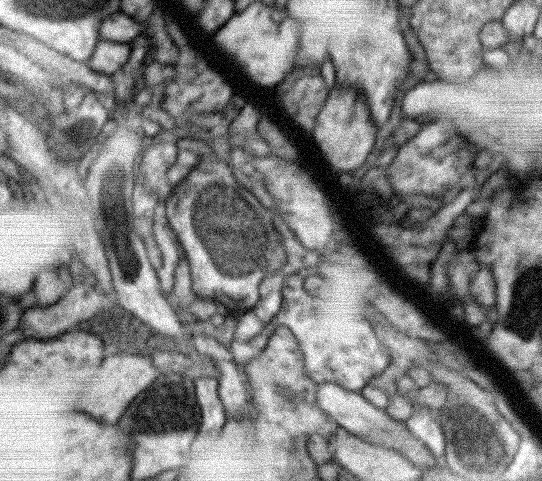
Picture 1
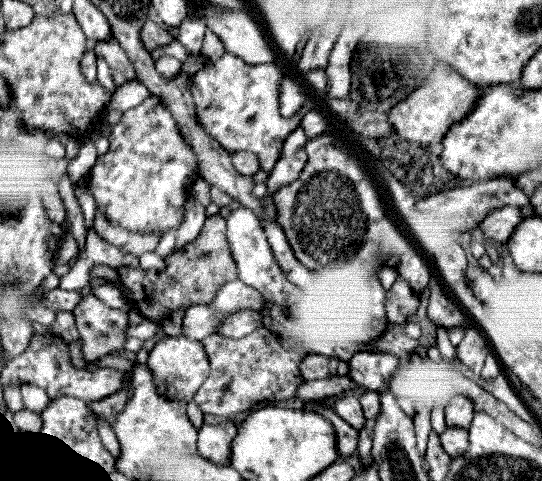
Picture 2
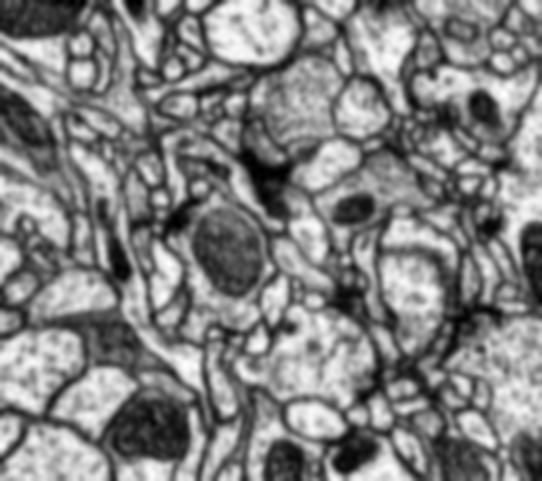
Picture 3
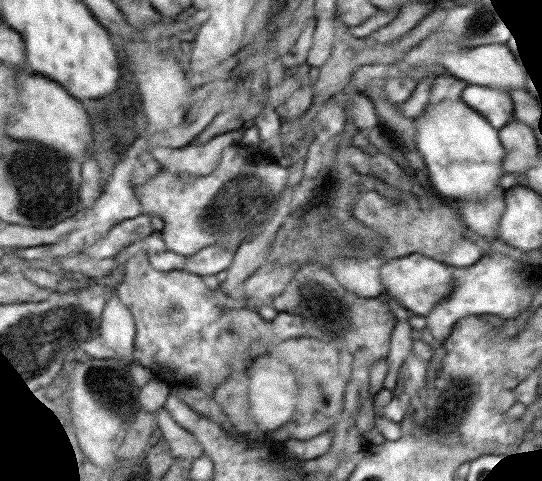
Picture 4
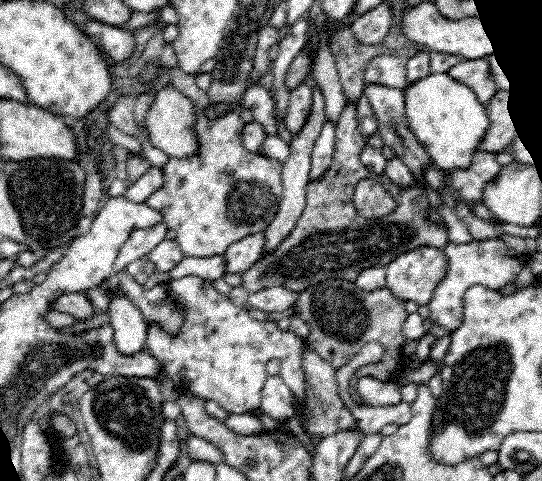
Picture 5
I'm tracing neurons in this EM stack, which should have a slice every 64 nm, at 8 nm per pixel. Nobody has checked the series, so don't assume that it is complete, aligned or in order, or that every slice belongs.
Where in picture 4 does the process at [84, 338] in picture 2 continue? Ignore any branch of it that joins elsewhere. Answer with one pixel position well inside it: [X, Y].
[413, 370]

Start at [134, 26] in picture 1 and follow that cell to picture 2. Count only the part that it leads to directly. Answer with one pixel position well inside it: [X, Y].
[455, 440]

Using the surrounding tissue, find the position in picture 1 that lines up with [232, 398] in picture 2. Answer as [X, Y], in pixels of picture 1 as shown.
[292, 96]

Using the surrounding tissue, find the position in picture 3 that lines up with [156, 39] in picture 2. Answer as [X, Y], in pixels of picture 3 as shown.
[416, 420]

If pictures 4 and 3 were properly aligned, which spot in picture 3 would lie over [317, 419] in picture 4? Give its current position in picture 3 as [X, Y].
[447, 267]

